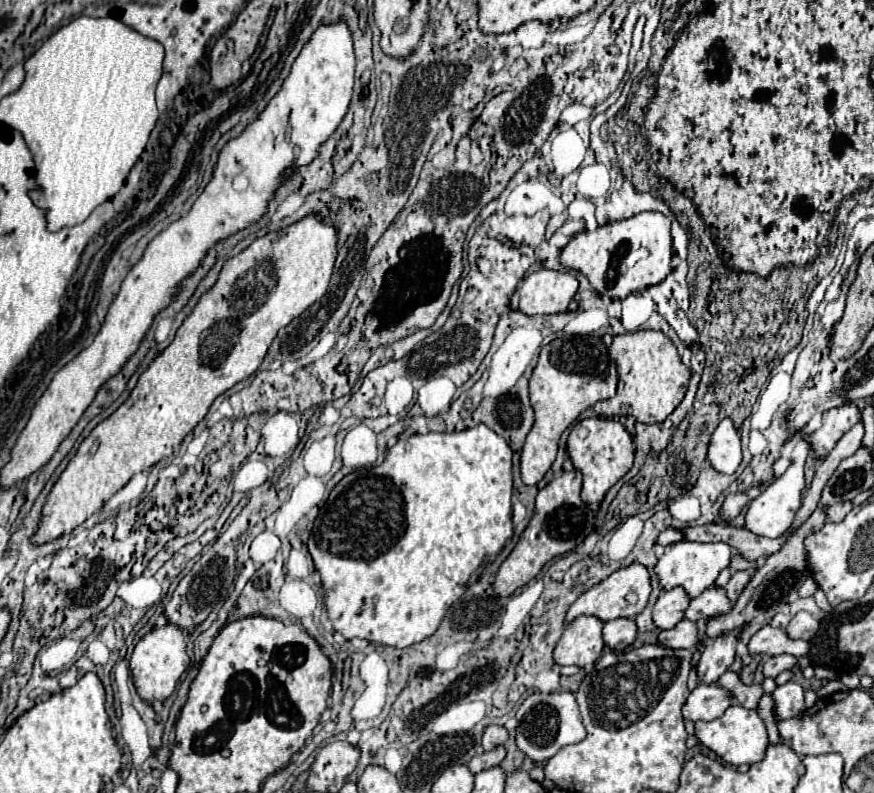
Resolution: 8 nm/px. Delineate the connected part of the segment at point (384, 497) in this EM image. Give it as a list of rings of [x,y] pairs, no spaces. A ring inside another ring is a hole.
[[[478,424],[474,428],[462,430],[462,432],[430,432],[430,434],[414,434],[408,440],[398,440],[386,454],[384,462],[380,466],[374,466],[370,470],[356,470],[348,476],[344,476],[332,490],[330,498],[326,504],[320,508],[320,514],[314,522],[310,540],[308,540],[308,550],[314,558],[316,570],[322,576],[322,586],[326,590],[326,614],[334,624],[334,630],[342,634],[346,640],[352,638],[364,638],[368,642],[378,642],[394,648],[406,648],[412,644],[418,644],[432,636],[446,610],[466,592],[466,584],[476,572],[476,568],[484,562],[488,552],[500,552],[506,544],[506,540],[512,538],[514,528],[512,528],[512,450],[498,436],[492,432],[486,424]]]

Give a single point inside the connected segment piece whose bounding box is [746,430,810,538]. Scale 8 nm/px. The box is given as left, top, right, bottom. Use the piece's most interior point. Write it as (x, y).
(770, 515)

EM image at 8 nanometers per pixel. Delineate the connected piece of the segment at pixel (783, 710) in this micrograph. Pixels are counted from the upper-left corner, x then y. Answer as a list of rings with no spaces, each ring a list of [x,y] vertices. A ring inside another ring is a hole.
[[[786,682],[784,686],[778,686],[772,692],[772,696],[774,696],[774,706],[776,706],[774,712],[776,712],[778,720],[800,716],[806,710],[804,690],[796,682]]]

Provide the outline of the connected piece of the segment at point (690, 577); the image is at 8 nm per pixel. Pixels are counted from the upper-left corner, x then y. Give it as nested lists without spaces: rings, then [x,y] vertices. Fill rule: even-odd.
[[[678,542],[678,544],[668,544],[664,556],[658,558],[654,572],[658,574],[660,586],[664,590],[672,590],[676,586],[682,586],[690,598],[700,596],[706,588],[714,584],[718,578],[720,570],[728,568],[732,558],[732,548],[724,542],[712,542],[712,544],[698,544],[698,542]]]

